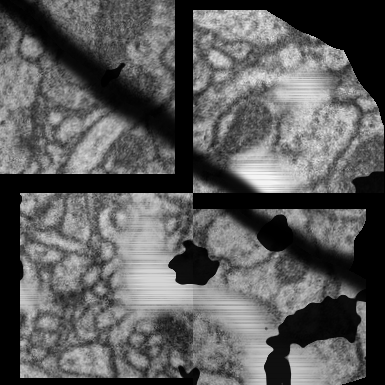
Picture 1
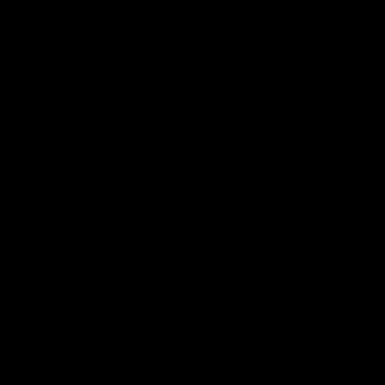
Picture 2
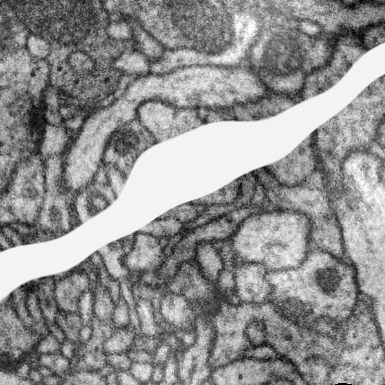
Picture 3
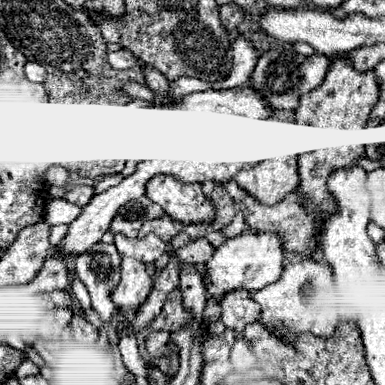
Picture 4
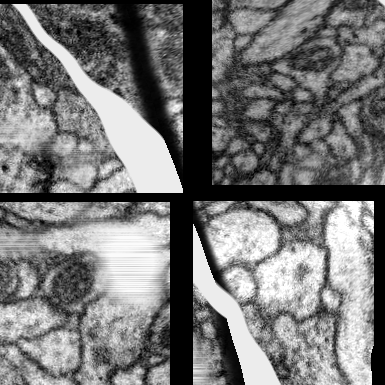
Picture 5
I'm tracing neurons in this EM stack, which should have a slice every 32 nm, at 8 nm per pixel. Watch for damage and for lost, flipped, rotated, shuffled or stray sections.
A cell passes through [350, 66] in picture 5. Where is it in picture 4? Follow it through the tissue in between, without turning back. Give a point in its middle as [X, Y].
[134, 284]

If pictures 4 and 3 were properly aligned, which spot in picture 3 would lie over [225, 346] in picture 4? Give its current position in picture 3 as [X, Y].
[239, 321]

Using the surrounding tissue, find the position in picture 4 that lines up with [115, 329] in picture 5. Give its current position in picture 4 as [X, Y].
[334, 121]

